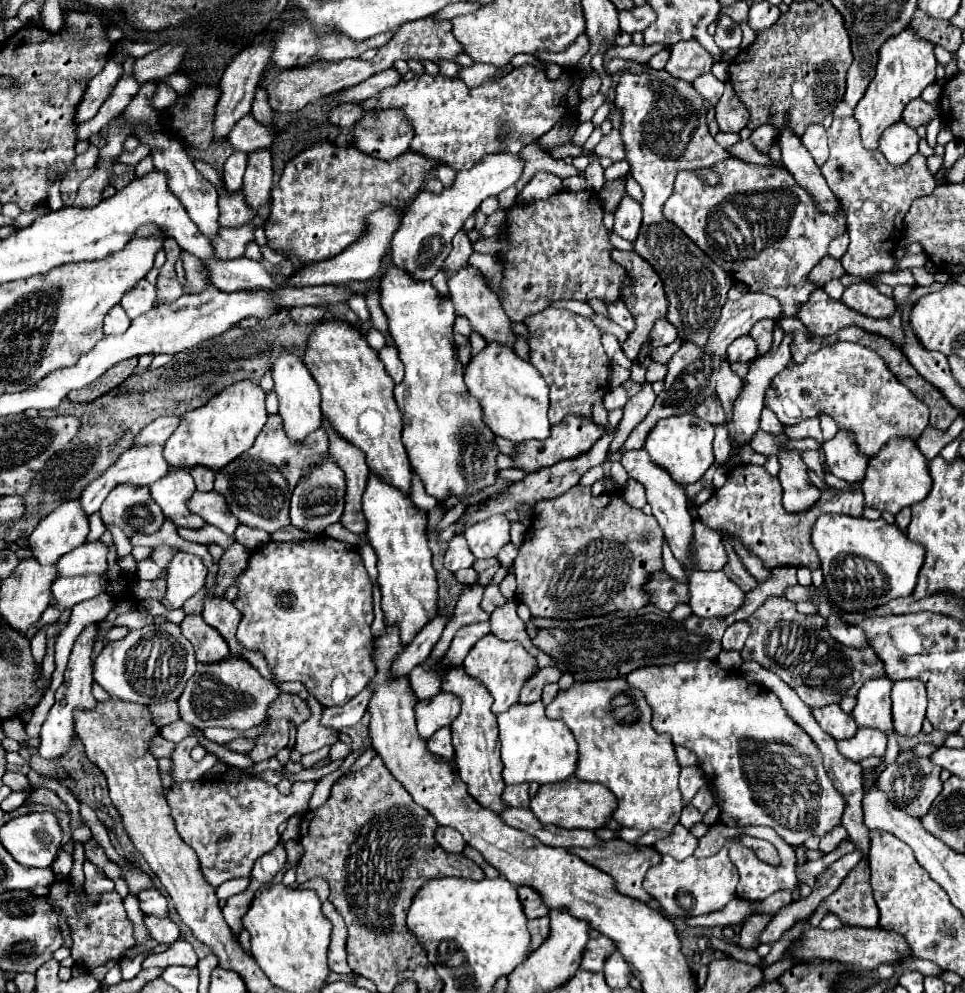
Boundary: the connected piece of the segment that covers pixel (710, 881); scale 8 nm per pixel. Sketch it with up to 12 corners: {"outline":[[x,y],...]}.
{"outline":[[727,846],[706,859],[666,855],[644,889],[690,919],[736,897]]}

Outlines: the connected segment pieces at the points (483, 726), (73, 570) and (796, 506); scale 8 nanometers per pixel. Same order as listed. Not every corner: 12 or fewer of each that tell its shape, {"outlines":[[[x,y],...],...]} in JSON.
{"outlines":[[[462,667],[442,691],[462,699],[456,769],[468,793],[502,813],[502,761],[490,693]],[[84,543],[56,563],[58,577],[102,575],[108,547]],[[798,451],[778,453],[784,509],[804,513],[820,499]]]}

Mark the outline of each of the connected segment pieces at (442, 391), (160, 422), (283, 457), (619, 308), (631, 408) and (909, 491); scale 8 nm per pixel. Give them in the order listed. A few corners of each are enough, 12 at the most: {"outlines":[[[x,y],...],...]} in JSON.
{"outlines":[[[388,267],[412,471],[438,501],[494,485],[498,447],[456,361],[450,299]],[[158,417],[140,431],[134,445],[164,445],[182,417]],[[280,415],[216,473],[240,523],[290,525],[294,487],[328,451],[328,433],[294,445]],[[624,303],[608,305],[610,319],[628,333],[634,329],[634,317]],[[648,381],[624,407],[610,453],[648,415],[656,393]],[[910,437],[870,457],[868,507],[896,515],[932,489],[928,459]]]}

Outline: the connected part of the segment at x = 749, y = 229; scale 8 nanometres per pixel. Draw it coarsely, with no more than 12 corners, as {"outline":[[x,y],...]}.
{"outline":[[786,169],[680,171],[664,217],[794,317],[846,231]]}

